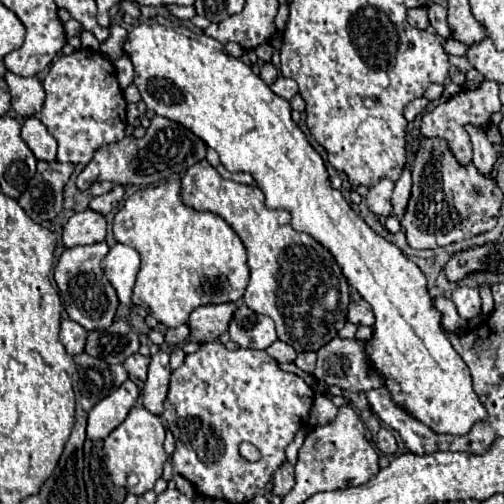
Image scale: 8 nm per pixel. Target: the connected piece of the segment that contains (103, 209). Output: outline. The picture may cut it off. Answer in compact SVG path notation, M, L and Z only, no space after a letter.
M114 186L112 192L92 198L88 208L94 210L94 212L100 212L100 214L108 214L110 210L114 210L118 206L118 202L122 200L122 196L124 196L124 186Z

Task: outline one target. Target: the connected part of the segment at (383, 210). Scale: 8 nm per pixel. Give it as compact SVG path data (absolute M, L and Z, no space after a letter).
M380 180L376 186L370 188L366 202L368 208L376 214L376 216L390 216L392 214L392 190L394 190L394 182L392 180Z

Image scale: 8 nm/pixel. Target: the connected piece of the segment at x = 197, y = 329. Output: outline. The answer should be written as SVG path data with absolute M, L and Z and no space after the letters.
M224 302L224 304L208 304L198 306L190 314L190 340L204 344L216 340L220 334L228 330L228 324L232 320L232 314L236 312L236 302Z

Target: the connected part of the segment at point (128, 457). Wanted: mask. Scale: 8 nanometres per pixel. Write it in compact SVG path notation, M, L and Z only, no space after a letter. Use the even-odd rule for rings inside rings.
M134 406L126 420L112 430L104 438L104 462L108 468L108 474L116 486L124 486L128 492L142 496L144 492L152 490L156 480L162 476L164 462L168 460L168 454L164 452L164 424L160 416L150 414L144 406ZM132 474L136 476L136 484L132 484Z

